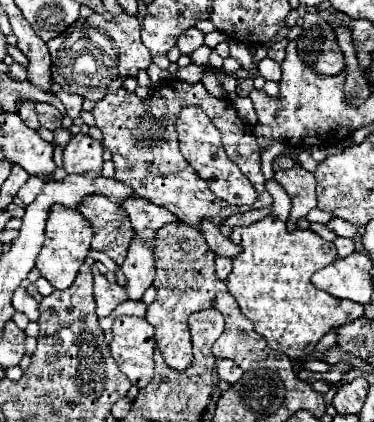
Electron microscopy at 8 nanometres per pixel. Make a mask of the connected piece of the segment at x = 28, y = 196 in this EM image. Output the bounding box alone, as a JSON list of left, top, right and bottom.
[18,178,44,206]

